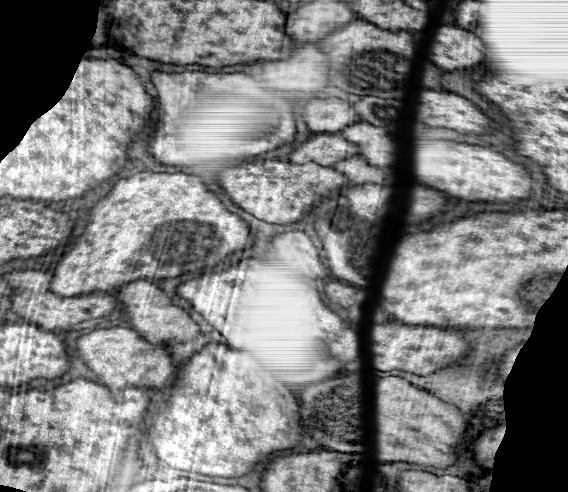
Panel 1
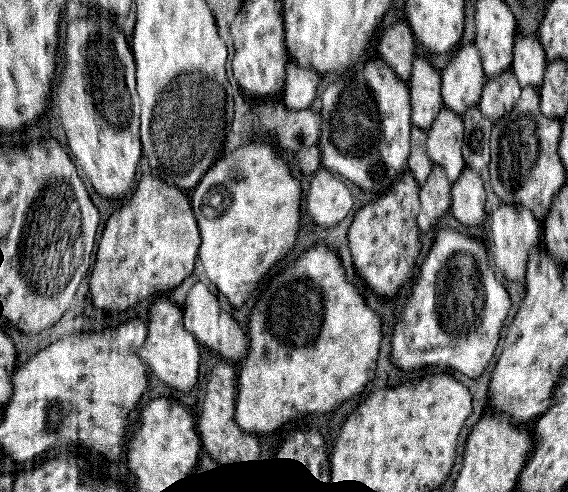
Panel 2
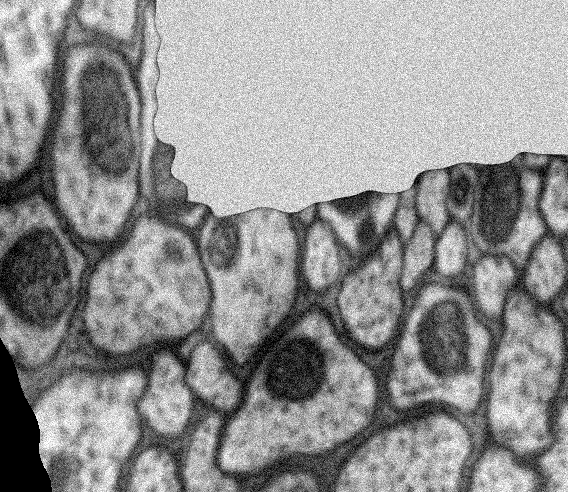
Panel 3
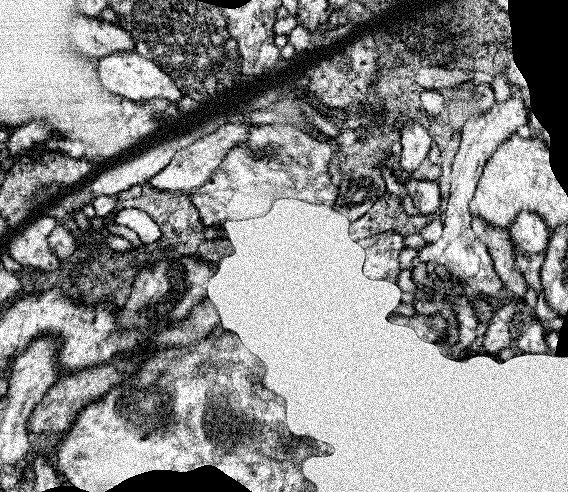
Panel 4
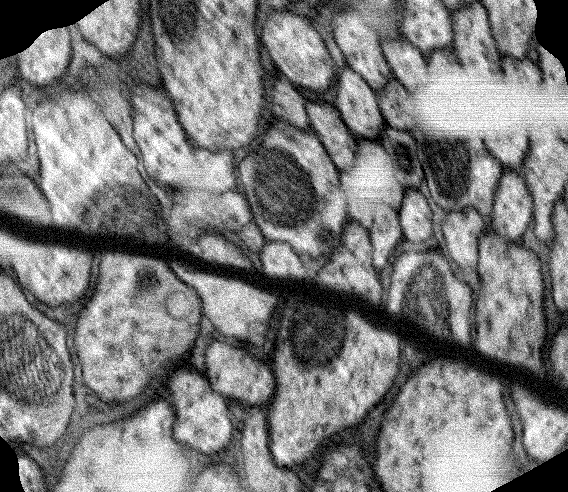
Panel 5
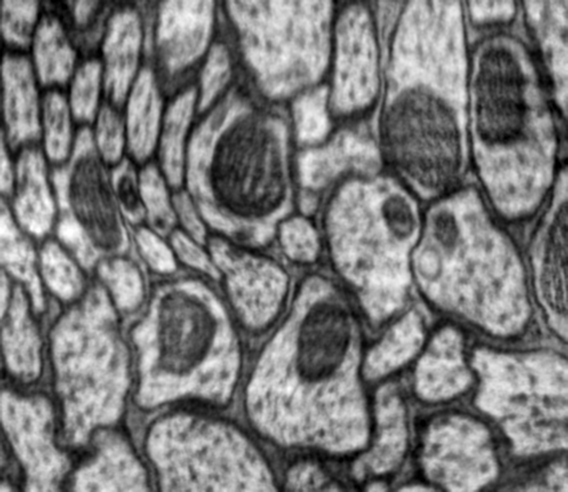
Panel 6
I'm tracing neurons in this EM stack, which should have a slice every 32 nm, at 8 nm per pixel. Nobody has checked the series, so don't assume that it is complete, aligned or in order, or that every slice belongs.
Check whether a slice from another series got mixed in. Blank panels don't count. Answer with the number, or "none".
4

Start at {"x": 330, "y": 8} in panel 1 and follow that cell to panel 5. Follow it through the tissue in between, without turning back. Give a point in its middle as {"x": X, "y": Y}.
{"x": 511, "y": 217}

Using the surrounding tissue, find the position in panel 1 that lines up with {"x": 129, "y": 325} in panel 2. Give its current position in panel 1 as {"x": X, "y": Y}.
{"x": 140, "y": 408}

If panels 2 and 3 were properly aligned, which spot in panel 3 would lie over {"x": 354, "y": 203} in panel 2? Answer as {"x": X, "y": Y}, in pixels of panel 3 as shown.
{"x": 342, "y": 269}

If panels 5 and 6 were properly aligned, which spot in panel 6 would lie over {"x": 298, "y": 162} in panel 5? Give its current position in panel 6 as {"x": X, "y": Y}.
{"x": 215, "y": 155}

